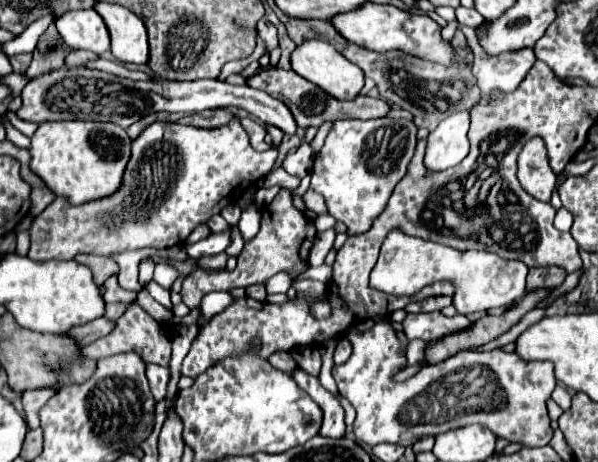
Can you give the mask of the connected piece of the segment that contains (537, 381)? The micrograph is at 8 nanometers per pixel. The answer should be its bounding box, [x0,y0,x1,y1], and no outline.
[332,324,556,446]

